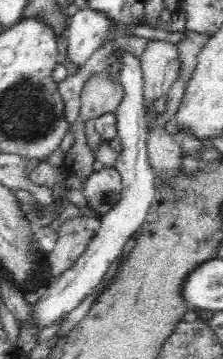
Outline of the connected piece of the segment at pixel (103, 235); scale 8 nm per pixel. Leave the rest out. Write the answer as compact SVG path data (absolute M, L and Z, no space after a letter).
M124 52L123 67L119 72L119 80L124 85L124 98L115 110L118 138L122 142L122 150L118 153L115 169L121 176L121 194L117 203L102 217L99 231L94 235L80 258L67 268L60 276L55 277L43 288L38 300L30 306L30 314L26 320L17 322L22 331L40 331L63 319L91 294L95 293L104 281L107 270L122 256L124 246L146 220L149 208L155 197L155 176L148 163L146 151L146 119L142 107L142 69L140 61L130 53Z

